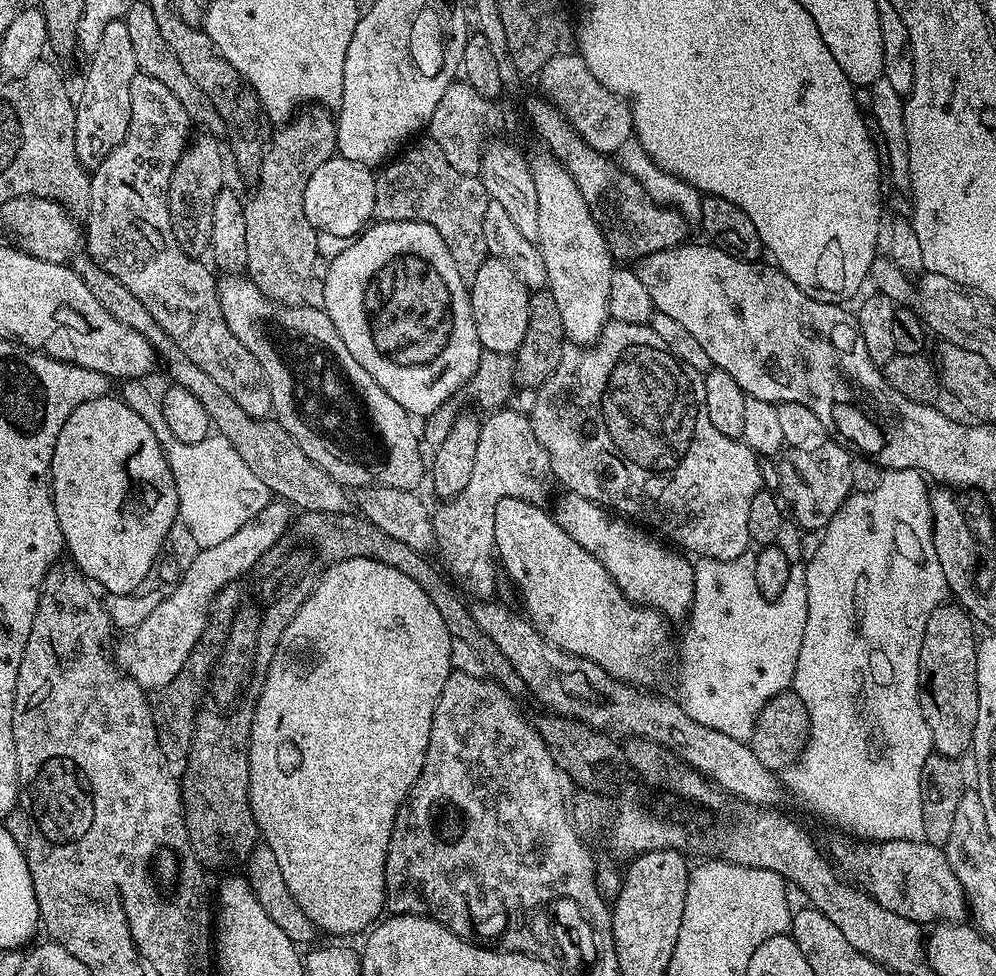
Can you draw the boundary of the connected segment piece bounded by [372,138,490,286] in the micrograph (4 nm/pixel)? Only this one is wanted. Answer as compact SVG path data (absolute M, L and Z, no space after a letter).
M424 138L421 144L416 143L409 143L395 159L385 163L379 169L380 177L377 178L376 185L374 185L373 217L377 221L421 220L423 224L434 226L434 230L438 230L438 234L442 234L442 242L446 242L446 246L450 250L450 258L454 258L455 279L460 279L464 286L470 286L488 256L488 247L484 241L484 231L482 230L486 206L490 199L488 191L480 181L479 175L455 168L433 140Z

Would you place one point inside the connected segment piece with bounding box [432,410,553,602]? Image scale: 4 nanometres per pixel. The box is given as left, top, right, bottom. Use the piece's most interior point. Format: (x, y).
(511, 463)

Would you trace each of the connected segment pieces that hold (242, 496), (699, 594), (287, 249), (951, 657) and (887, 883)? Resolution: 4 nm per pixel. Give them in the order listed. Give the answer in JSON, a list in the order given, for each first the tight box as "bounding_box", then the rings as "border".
[{"bounding_box":[118,380,269,550],"border":[[[140,380],[123,381],[119,385],[118,399],[148,423],[150,430],[154,430],[154,438],[158,438],[162,446],[178,490],[179,523],[184,523],[188,527],[185,528],[187,535],[206,550],[214,550],[212,548],[218,544],[225,545],[269,504],[269,489],[256,472],[233,460],[231,445],[219,435],[209,435],[202,444],[184,444],[174,438],[174,434],[170,434],[170,426],[164,424],[159,399],[155,395],[152,397],[142,385]]]},{"bounding_box":[678,555,806,742],"border":[[[755,555],[700,562],[695,569],[696,597],[684,645],[678,648],[678,704],[683,715],[694,722],[748,742],[763,708],[780,692],[792,687],[798,646],[806,628],[806,586],[799,575],[789,575],[788,587],[782,593],[784,601],[780,608],[771,608],[764,604],[765,597],[754,578]]]},{"bounding_box":[244,102,337,306],"border":[[[312,102],[304,108],[295,113],[283,126],[271,133],[270,139],[264,150],[264,157],[260,163],[258,179],[255,181],[256,189],[252,192],[252,197],[247,197],[244,200],[244,217],[246,218],[246,258],[248,259],[248,267],[246,269],[246,275],[248,279],[253,280],[258,286],[260,292],[269,300],[277,300],[275,303],[280,306],[299,306],[304,303],[304,291],[306,290],[306,282],[310,282],[310,278],[317,271],[316,260],[318,261],[318,253],[316,251],[316,233],[317,229],[312,228],[312,224],[308,221],[308,216],[304,213],[304,191],[310,188],[310,181],[312,179],[313,172],[321,171],[325,167],[323,165],[327,162],[331,156],[337,155],[336,150],[336,116],[333,113],[328,113],[323,108],[323,103]]]},{"bounding_box":[918,604,978,758],"border":[[[939,604],[926,622],[920,647],[918,702],[926,726],[930,726],[932,751],[938,756],[960,758],[972,746],[974,726],[978,722],[978,686],[976,685],[976,645],[968,631],[974,621],[959,604]]]},{"bounding_box":[830,839,965,922],"border":[[[923,839],[879,842],[848,840],[834,841],[830,851],[839,875],[849,882],[855,882],[883,908],[917,922],[960,922],[965,919],[964,888],[953,874],[943,847],[925,844]]]}]

